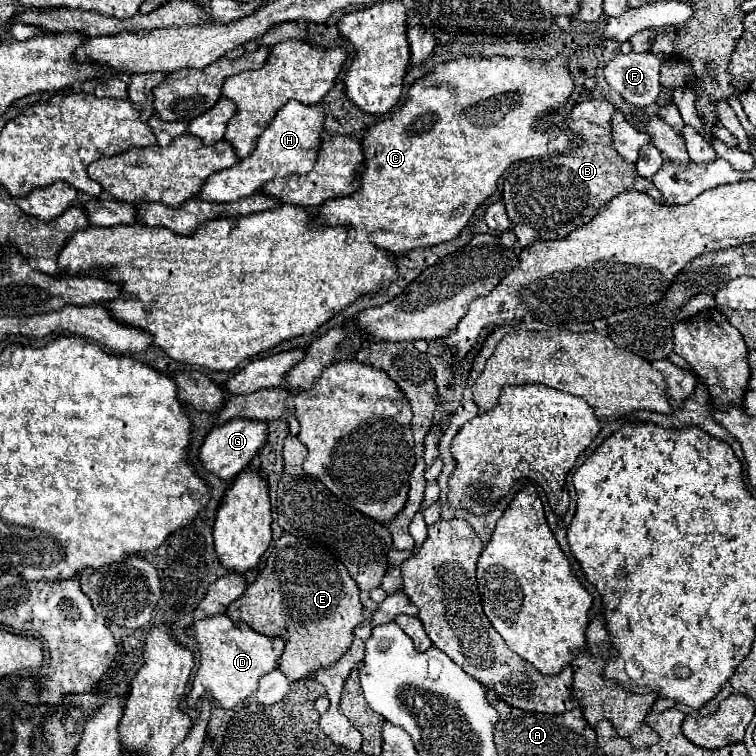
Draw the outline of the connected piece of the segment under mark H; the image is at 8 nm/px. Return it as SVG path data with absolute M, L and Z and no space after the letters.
M288 101L278 111L270 127L258 137L256 151L250 157L242 159L240 165L210 175L208 183L204 183L198 197L210 202L232 202L240 197L254 195L262 185L272 181L278 173L288 177L312 171L322 143L320 133L324 131L324 121L326 121L326 111L322 105L302 105L300 101Z

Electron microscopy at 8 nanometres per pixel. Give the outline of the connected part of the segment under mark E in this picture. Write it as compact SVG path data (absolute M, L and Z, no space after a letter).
M284 533L276 541L270 557L266 559L266 567L258 573L256 581L246 587L244 595L230 603L226 615L236 625L244 623L266 637L280 637L286 641L284 653L278 659L278 669L284 671L284 675L288 675L290 681L308 679L318 669L326 669L332 663L336 663L344 655L344 651L348 651L348 647L352 645L354 627L358 627L364 621L358 585L356 581L352 581L346 567L328 549L308 539L294 537L290 533Z

